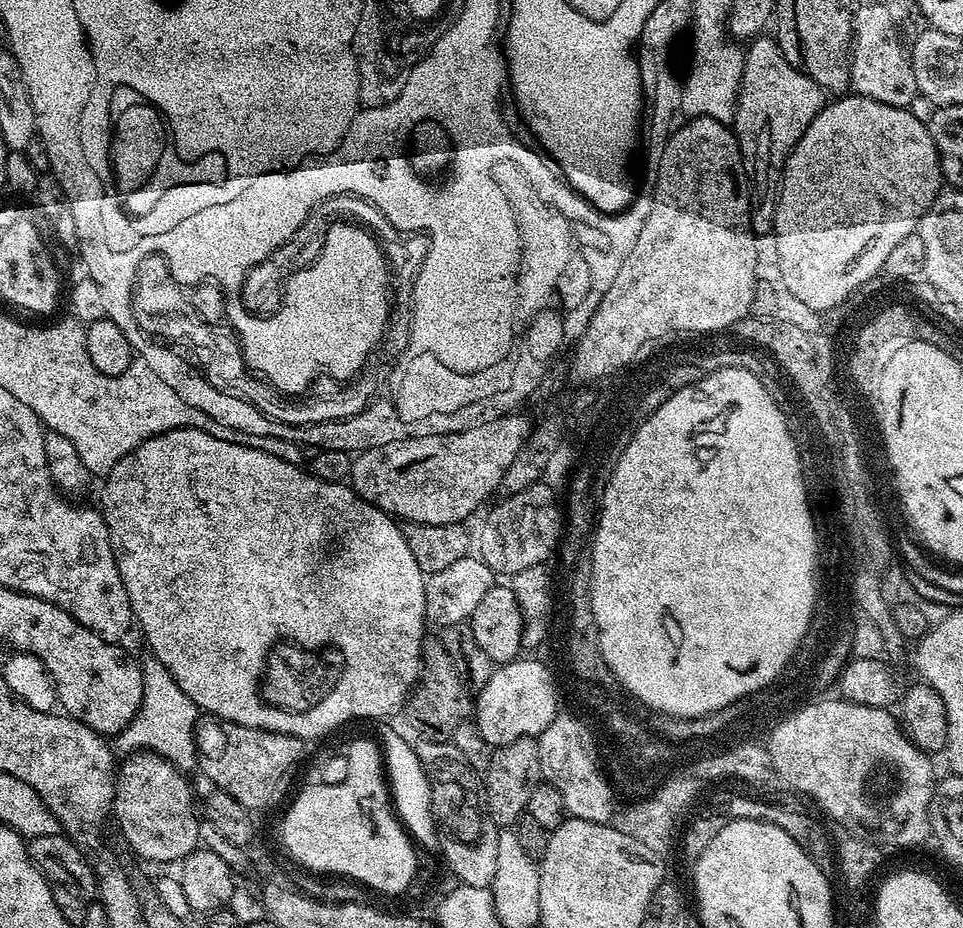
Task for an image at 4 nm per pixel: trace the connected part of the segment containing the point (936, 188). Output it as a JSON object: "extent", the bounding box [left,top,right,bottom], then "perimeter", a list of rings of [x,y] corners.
{"extent":[774,94,942,308],"perimeter":[[[844,94],[833,100],[836,100],[833,104],[832,101],[825,103],[824,108],[814,118],[814,122],[810,122],[810,126],[806,126],[806,134],[802,134],[802,138],[793,146],[792,153],[788,156],[787,162],[784,163],[784,174],[780,177],[778,195],[776,197],[776,227],[774,229],[774,241],[776,240],[776,264],[780,267],[780,270],[778,270],[778,280],[788,280],[788,288],[792,288],[792,292],[796,292],[796,296],[800,296],[800,300],[805,300],[808,304],[813,304],[813,306],[821,306],[821,308],[828,308],[828,304],[836,304],[836,299],[838,299],[840,295],[844,296],[844,292],[852,292],[852,288],[856,288],[856,284],[860,284],[860,280],[868,281],[868,276],[872,277],[872,272],[876,272],[876,270],[880,268],[879,265],[884,260],[886,250],[890,250],[893,245],[898,245],[898,242],[902,242],[902,238],[906,238],[911,232],[919,229],[920,219],[926,214],[928,207],[936,201],[936,197],[939,196],[942,191],[939,155],[936,152],[935,144],[932,141],[929,125],[927,123],[919,121],[909,109],[886,106],[882,102],[874,102],[865,96]]]}

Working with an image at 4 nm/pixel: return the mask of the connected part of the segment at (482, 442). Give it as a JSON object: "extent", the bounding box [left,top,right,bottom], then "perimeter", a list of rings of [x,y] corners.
{"extent":[350,414,530,524],"perimeter":[[[524,414],[500,416],[494,422],[486,422],[460,433],[399,440],[355,453],[351,457],[350,487],[366,502],[401,521],[413,520],[419,524],[459,524],[467,521],[471,512],[478,511],[480,507],[483,509],[489,503],[487,500],[497,495],[506,470],[510,470],[510,462],[514,462],[514,454],[518,454],[528,438],[530,423],[527,418]]]}

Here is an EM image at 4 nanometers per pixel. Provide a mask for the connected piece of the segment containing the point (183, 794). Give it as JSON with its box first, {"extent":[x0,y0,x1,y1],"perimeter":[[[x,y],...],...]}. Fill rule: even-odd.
{"extent":[114,752,202,865],"perimeter":[[[134,752],[127,757],[128,760],[119,765],[116,770],[116,798],[114,801],[114,820],[120,823],[120,832],[124,835],[124,840],[141,856],[144,860],[153,860],[156,864],[172,864],[175,865],[177,862],[182,861],[190,855],[191,852],[196,851],[198,845],[201,843],[200,828],[202,825],[201,817],[198,815],[198,808],[192,805],[192,788],[188,785],[189,777],[185,773],[180,772],[174,767],[169,760],[162,759],[157,752]]]}

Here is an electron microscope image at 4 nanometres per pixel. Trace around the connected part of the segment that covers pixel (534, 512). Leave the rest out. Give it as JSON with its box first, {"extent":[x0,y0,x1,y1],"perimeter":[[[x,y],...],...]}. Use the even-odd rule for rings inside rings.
{"extent":[478,482,566,578],"perimeter":[[[548,482],[530,486],[501,501],[494,508],[487,509],[488,517],[480,528],[478,556],[492,572],[510,578],[518,570],[526,570],[526,566],[544,564],[547,556],[557,551],[565,530],[566,516],[561,501],[560,504],[556,501],[556,492]]]}

